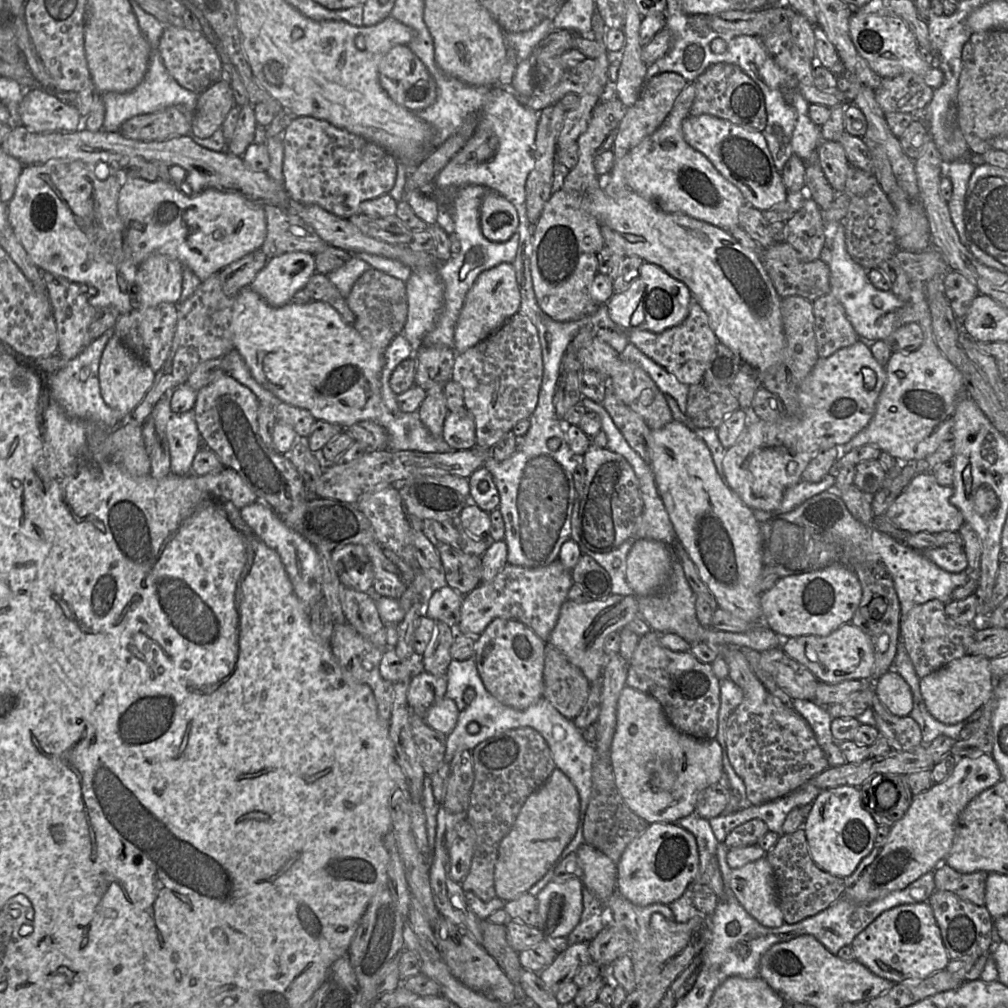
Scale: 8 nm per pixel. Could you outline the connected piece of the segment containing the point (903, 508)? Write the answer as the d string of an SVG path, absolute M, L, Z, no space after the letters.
M932 473L916 474L903 492L891 503L884 516L895 527L907 533L921 531L932 534L942 531L957 532L965 520L961 511L950 501L953 493L952 486L940 485Z

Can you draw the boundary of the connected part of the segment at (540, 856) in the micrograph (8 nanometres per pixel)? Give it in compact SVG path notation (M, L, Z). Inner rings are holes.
M558 768L534 791L522 806L509 833L502 839L495 865L496 897L512 901L535 885L560 857L574 838L580 815L577 789Z

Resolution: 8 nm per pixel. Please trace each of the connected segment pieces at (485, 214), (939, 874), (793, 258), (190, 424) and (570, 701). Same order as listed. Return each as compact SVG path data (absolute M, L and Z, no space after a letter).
M489 190L480 206L480 228L491 242L505 242L517 232L519 218L513 204L496 191Z
M941 863L934 870L935 890L948 891L976 906L984 906L987 876L984 871L963 874Z
M775 242L767 249L762 249L761 259L777 293L783 298L798 295L810 301L830 293L830 270L820 259L803 260L799 253L787 242Z
M167 391L159 398L151 411L157 435L167 441L170 453L170 470L175 475L191 473L196 453L205 447L197 428L195 412L175 413L170 407L171 393Z
M546 644L543 698L566 719L574 720L585 705L590 683L555 646Z

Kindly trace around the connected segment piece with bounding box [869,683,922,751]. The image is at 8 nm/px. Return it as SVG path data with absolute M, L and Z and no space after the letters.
M871 683L869 688L872 687L872 705L871 708L874 713L874 717L876 720L876 728L879 731L879 735L884 736L887 739L887 742L891 749L896 751L910 751L920 744L922 744L922 734L919 725L917 722L908 716L895 716L891 714L886 707L882 704L882 702L877 697L874 691L874 684Z

